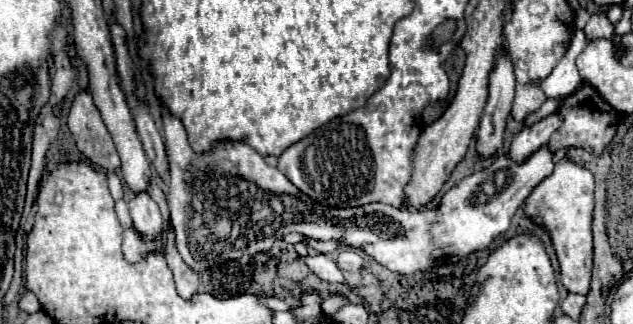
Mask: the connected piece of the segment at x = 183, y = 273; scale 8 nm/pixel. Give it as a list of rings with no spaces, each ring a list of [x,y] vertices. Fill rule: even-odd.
[[[171,226],[167,228],[165,254],[167,254],[169,268],[171,268],[173,274],[175,274],[177,292],[179,292],[183,298],[191,298],[191,296],[197,292],[197,286],[199,286],[199,274],[197,274],[195,270],[189,270],[189,266],[185,266],[181,254],[177,252],[177,246],[175,246],[175,234],[173,234],[173,228],[171,228]]]

